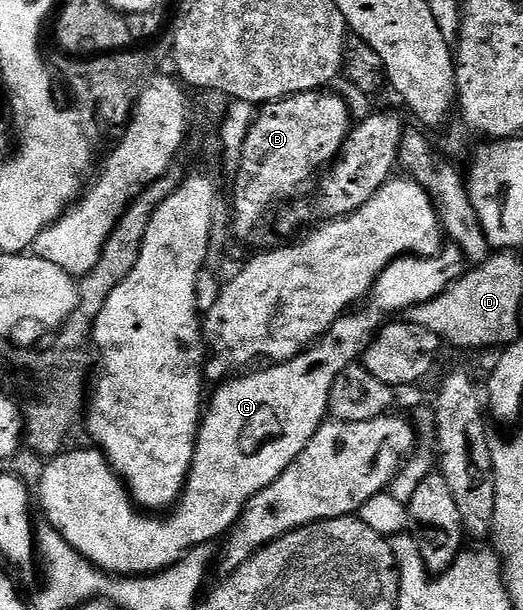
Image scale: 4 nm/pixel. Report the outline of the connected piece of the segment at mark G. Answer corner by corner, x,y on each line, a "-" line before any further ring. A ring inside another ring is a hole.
450,244
444,245
442,251
433,258
408,256
393,260
383,269
381,276
377,276
375,287
365,305
359,308
364,310
356,309
338,318
318,342
296,354
288,362
255,368
250,372
228,377
222,384
216,385
215,395
212,398
210,395
199,423
199,439
195,441
191,471
183,485
183,493
170,512
162,516
140,512
122,478
108,464
102,450
68,449
50,459
42,467
37,479
37,502
38,505
39,502
43,505
46,523
57,528
57,532
65,536
67,543
77,552
81,552
81,556
85,556
85,560
89,560
91,565
112,576
158,574
159,571
168,570
170,566
177,564
195,546
215,542
219,537
222,539
247,507
247,501
257,496
257,492
269,488
269,484
273,484
273,480
277,480
277,476
281,476
281,472
285,472
285,468
289,468
289,464
293,464
293,460
297,460
297,456
305,452
305,444
313,440
313,436
328,417
327,405
337,376
341,376
345,368
360,361
364,347
378,334
379,327
388,321
389,316
402,315
417,304
425,304
441,296
441,292
445,292
449,284
467,273
468,269
469,263
461,248

